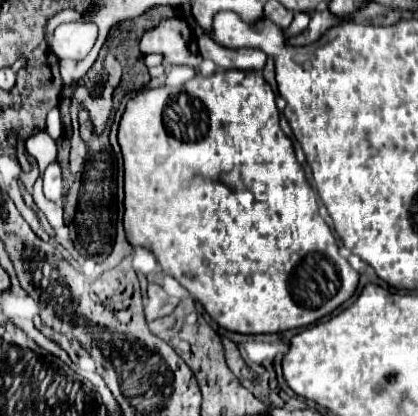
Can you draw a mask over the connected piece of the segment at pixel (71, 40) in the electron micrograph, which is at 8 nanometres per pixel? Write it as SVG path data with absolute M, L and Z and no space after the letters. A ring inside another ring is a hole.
M73 21L73 23L61 23L53 33L53 37L49 41L51 51L59 57L59 59L73 59L73 61L81 61L87 55L85 51L85 43L89 41L93 49L95 41L97 41L99 29L95 23L83 23L83 21Z

